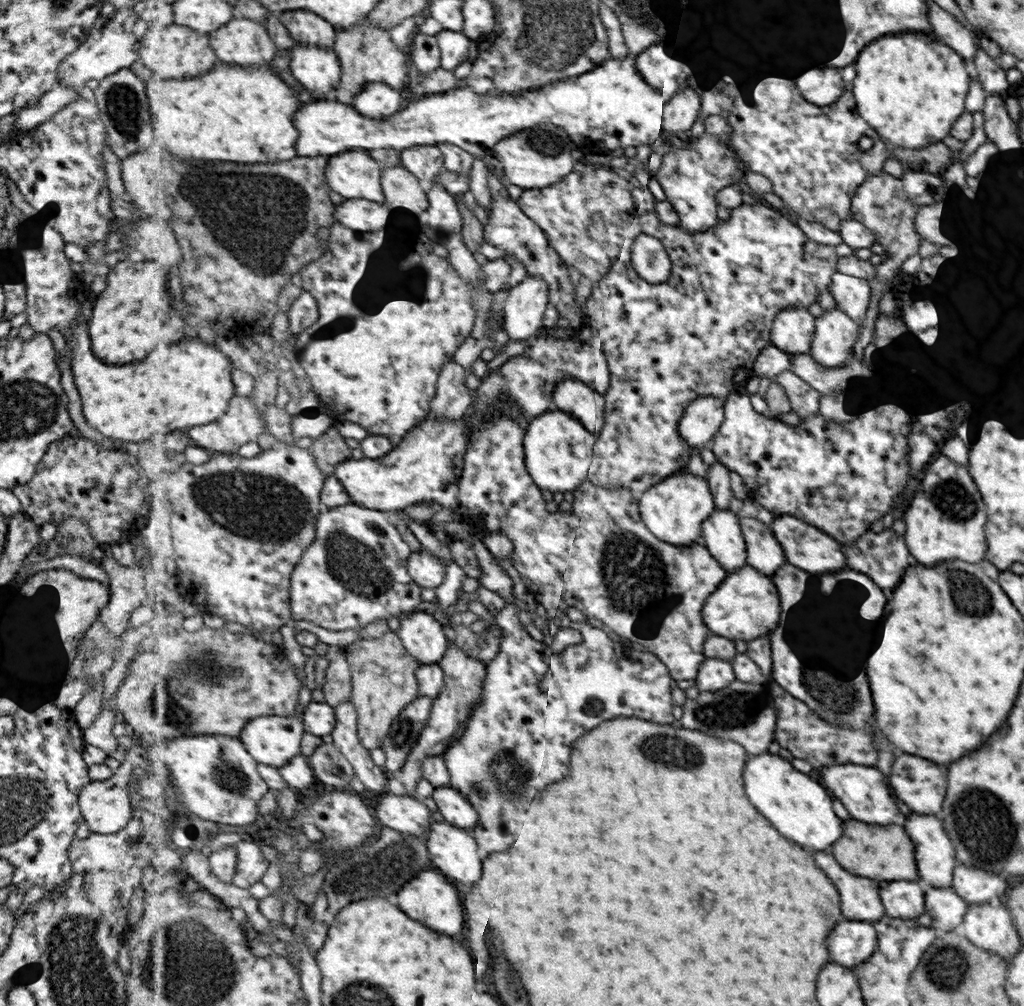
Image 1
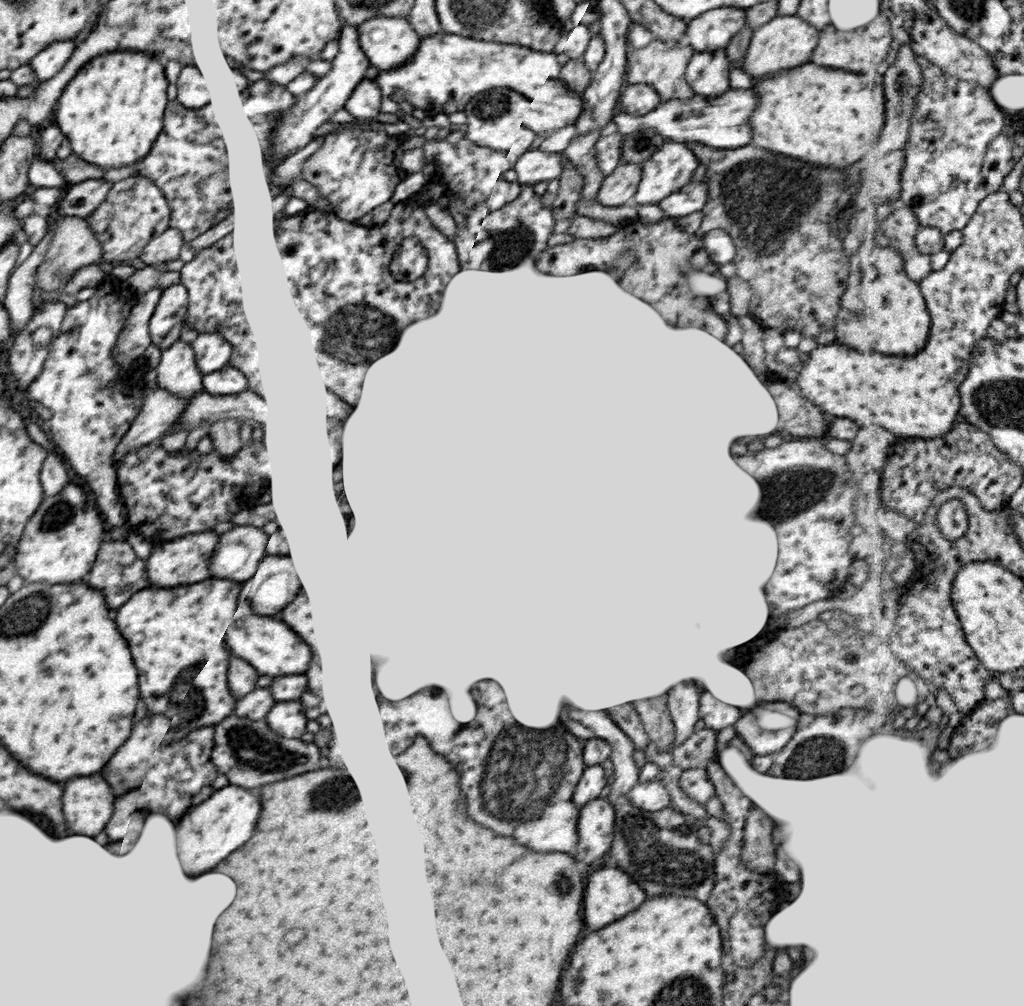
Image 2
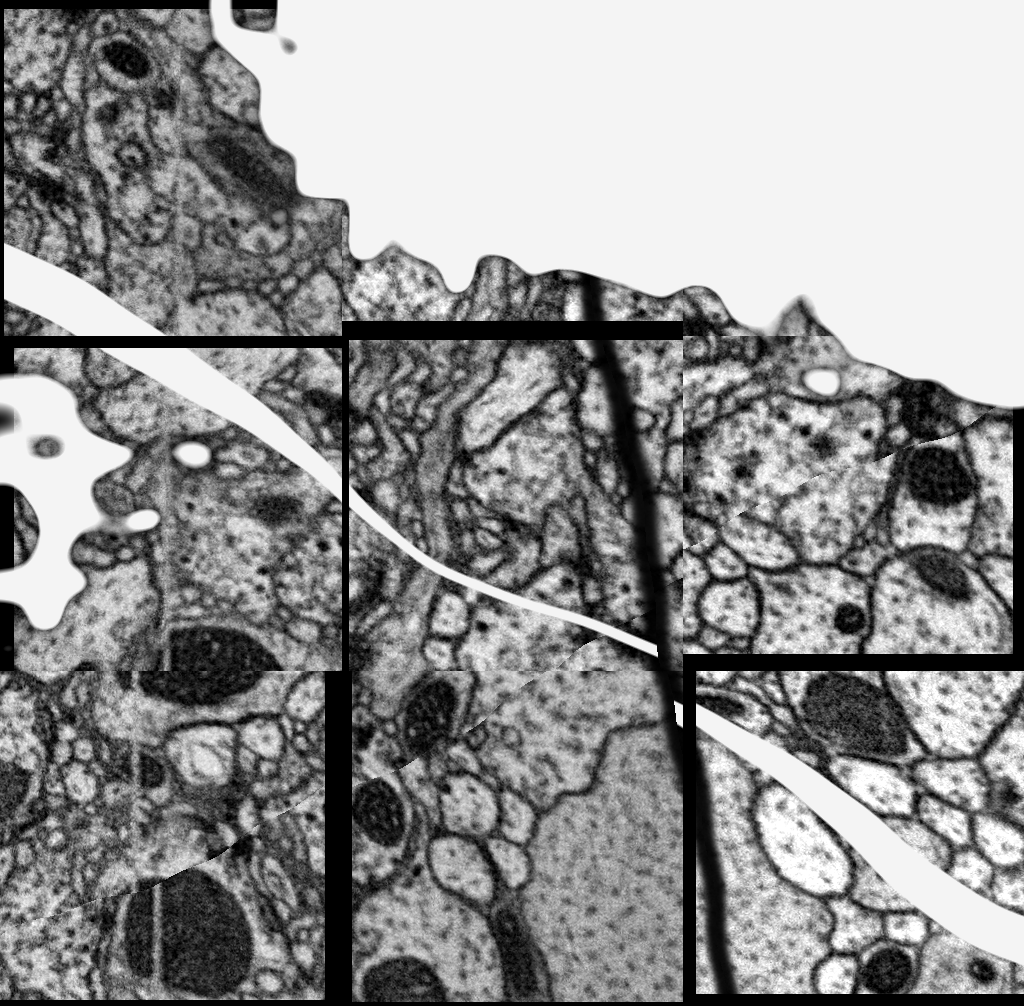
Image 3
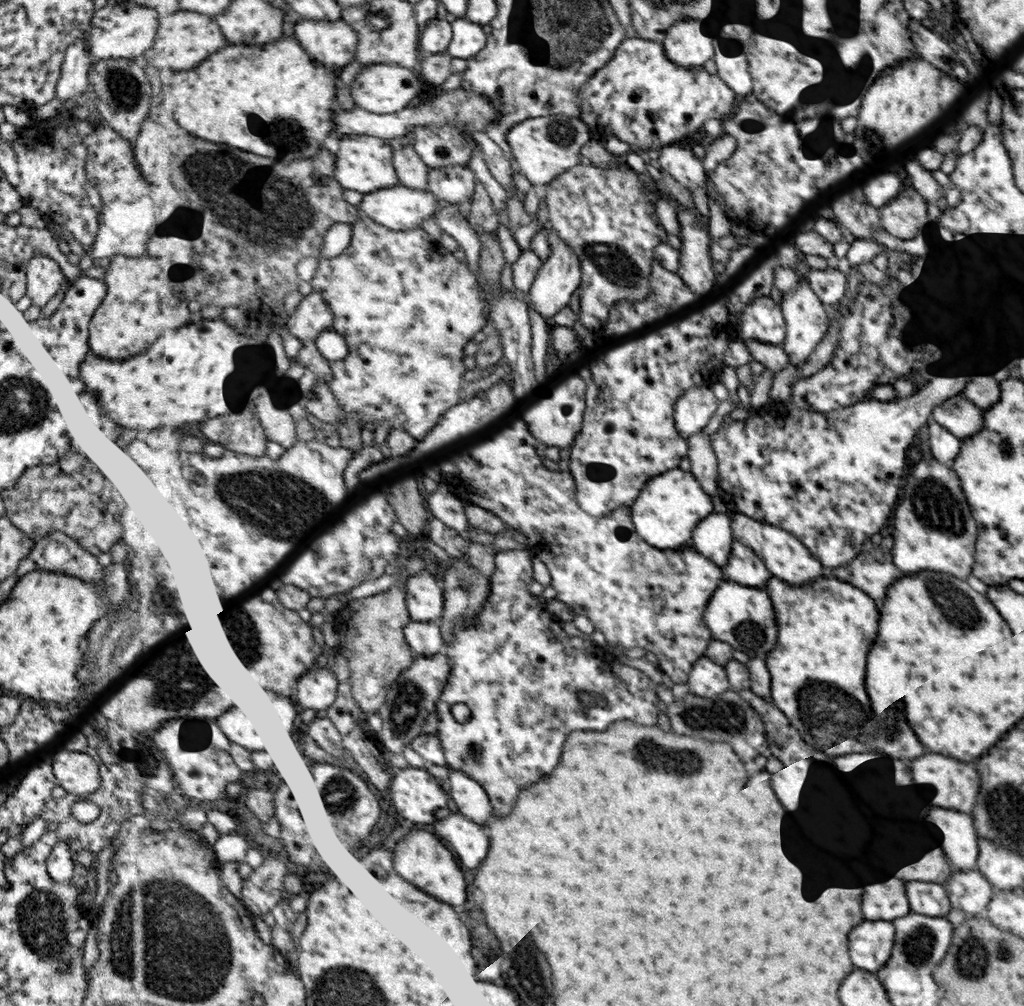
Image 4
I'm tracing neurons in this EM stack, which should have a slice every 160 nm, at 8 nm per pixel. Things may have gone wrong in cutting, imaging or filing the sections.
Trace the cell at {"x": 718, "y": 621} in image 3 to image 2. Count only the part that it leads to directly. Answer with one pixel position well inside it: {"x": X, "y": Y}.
{"x": 269, "y": 648}

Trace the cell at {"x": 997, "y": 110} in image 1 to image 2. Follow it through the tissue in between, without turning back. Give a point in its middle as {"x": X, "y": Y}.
{"x": 11, "y": 170}

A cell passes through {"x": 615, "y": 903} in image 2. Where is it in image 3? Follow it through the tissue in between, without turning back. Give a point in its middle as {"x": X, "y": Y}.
{"x": 460, "y": 865}

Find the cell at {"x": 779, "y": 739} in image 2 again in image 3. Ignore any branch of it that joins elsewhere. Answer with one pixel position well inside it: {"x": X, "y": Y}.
{"x": 262, "y": 734}

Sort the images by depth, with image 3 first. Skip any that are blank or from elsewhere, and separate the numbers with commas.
3, 4, 1, 2

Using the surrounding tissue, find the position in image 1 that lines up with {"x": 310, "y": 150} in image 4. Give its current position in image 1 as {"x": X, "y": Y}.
{"x": 296, "y": 159}

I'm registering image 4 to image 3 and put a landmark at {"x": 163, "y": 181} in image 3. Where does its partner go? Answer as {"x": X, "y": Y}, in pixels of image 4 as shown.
{"x": 150, "y": 200}

